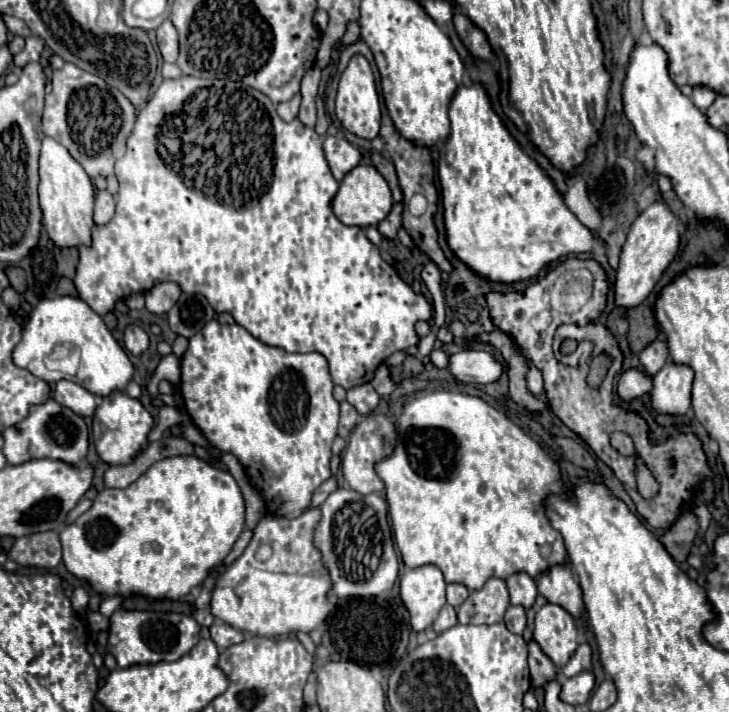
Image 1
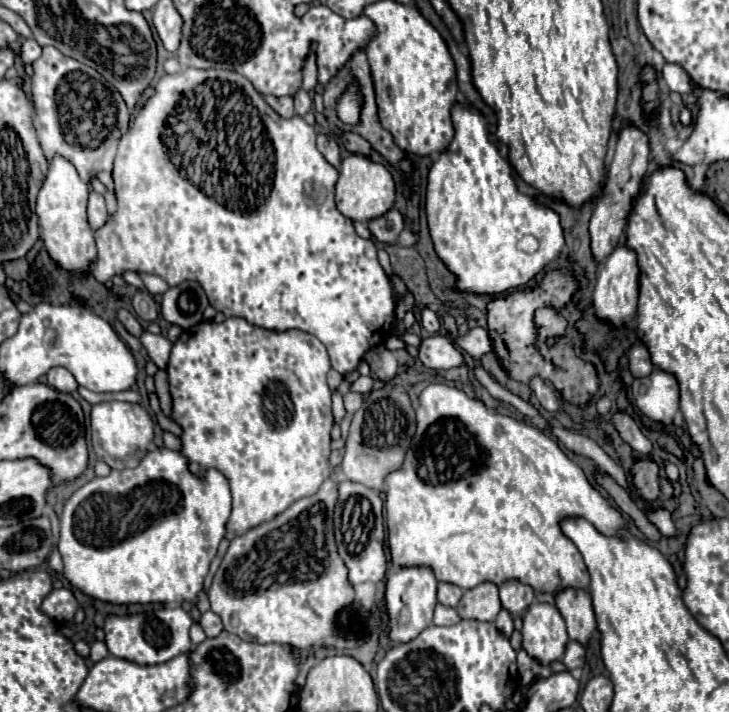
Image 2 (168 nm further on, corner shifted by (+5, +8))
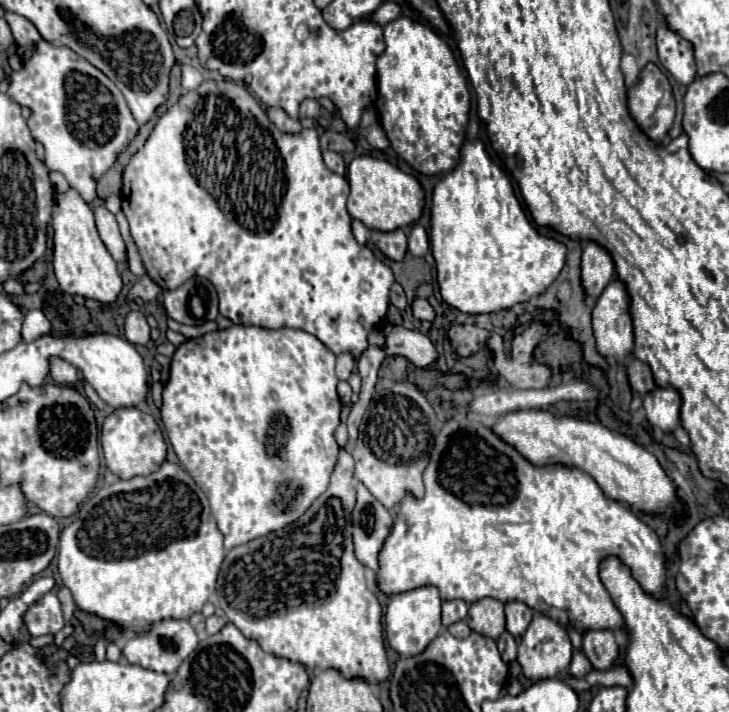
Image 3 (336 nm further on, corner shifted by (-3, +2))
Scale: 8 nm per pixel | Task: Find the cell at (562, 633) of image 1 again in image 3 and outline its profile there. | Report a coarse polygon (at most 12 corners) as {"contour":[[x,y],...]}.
{"contour":[[534,614],[518,644],[522,674],[554,678],[568,670],[566,630]]}

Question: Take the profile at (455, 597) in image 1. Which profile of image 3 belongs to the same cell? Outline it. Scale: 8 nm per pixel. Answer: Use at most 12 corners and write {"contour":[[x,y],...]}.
{"contour":[[462,600],[442,604],[442,626],[464,620],[468,606]]}

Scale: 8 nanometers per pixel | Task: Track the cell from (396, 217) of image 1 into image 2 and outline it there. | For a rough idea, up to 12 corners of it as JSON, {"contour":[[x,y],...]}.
{"contour":[[396,208],[370,220],[372,236],[396,244],[404,218]]}

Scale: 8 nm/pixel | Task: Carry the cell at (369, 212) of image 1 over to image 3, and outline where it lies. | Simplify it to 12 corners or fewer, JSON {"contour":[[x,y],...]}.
{"contour":[[386,160],[348,166],[350,216],[392,232],[418,222],[422,184]]}

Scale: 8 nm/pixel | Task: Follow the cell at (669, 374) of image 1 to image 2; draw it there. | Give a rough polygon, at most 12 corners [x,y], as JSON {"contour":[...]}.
{"contour":[[660,368],[632,382],[648,418],[672,424],[680,408],[678,380]]}

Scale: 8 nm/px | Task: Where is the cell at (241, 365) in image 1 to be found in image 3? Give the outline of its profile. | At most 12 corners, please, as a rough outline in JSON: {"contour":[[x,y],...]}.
{"contour":[[292,328],[176,348],[160,408],[226,550],[296,522],[340,446]]}

